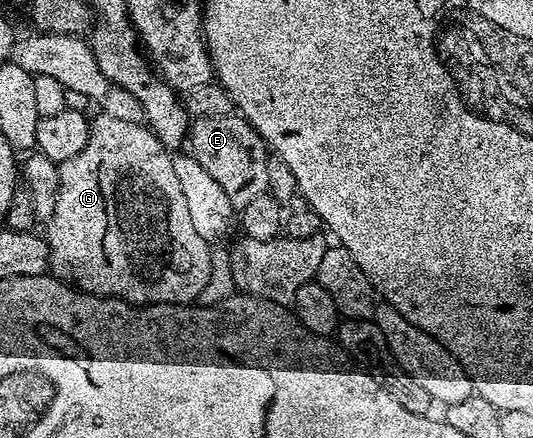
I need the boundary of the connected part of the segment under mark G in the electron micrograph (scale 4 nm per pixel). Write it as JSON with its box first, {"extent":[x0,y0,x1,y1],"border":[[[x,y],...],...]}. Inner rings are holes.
{"extent":[47,120,211,306],"border":[[[101,120],[98,124],[94,123],[89,130],[87,146],[83,146],[83,150],[79,150],[79,154],[75,154],[75,158],[64,160],[59,165],[55,210],[53,211],[53,216],[47,221],[47,228],[49,228],[47,245],[51,272],[58,281],[64,282],[70,289],[78,288],[79,291],[86,292],[89,296],[110,296],[111,299],[122,300],[125,304],[189,306],[200,297],[201,291],[205,289],[205,283],[209,281],[211,271],[211,265],[209,265],[210,249],[205,242],[195,235],[187,236],[187,239],[183,241],[179,238],[172,223],[176,214],[179,214],[179,200],[175,195],[173,176],[169,173],[169,160],[164,156],[166,153],[159,147],[156,136],[149,131],[148,127],[140,127],[135,128],[123,120]]]}

